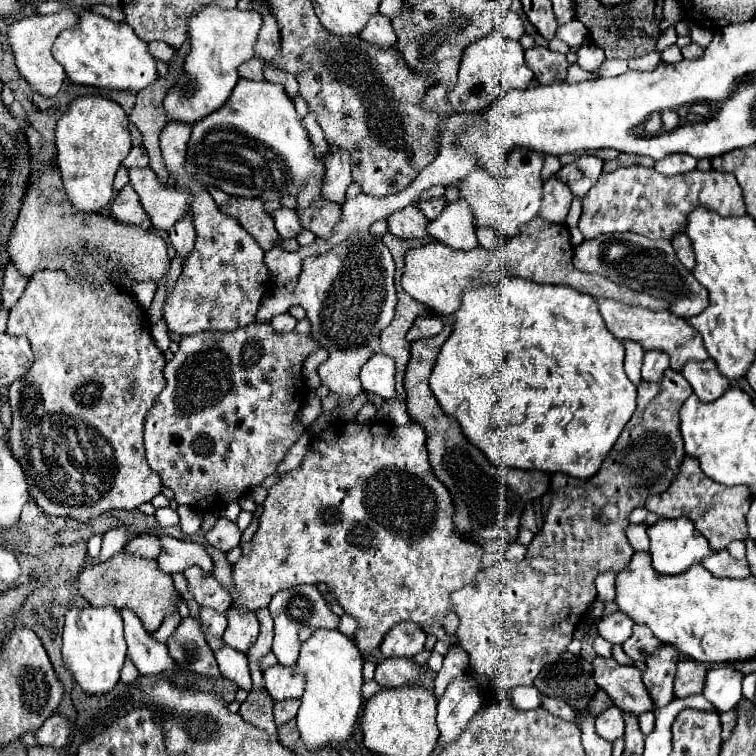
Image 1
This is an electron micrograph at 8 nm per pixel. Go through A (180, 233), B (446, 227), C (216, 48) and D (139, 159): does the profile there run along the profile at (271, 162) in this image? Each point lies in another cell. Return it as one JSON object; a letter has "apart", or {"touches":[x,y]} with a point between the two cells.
{"A":"apart","B":"apart","C":{"touches":[220,106]},"D":"apart"}

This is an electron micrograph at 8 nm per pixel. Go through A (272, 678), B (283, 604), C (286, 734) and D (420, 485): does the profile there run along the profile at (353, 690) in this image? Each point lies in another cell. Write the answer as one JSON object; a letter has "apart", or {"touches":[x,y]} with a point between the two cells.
{"A":{"touches":[304,681]},"B":{"touches":[326,629]},"C":{"touches":[297,728]},"D":{"touches":[357,646]}}

